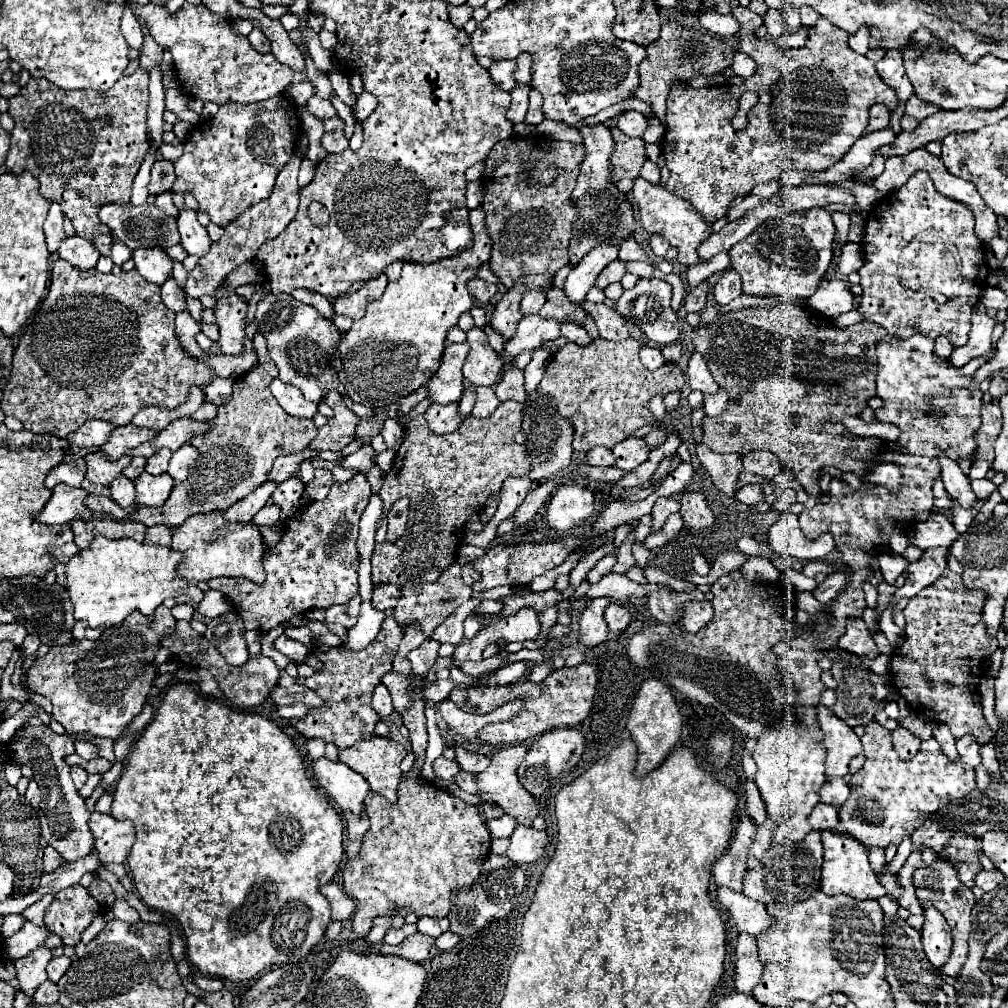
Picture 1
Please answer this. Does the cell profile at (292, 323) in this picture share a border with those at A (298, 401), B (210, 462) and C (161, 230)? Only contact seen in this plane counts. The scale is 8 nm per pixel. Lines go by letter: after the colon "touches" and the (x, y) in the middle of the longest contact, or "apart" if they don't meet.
A: touches (298, 389)
B: touches (268, 352)
C: apart

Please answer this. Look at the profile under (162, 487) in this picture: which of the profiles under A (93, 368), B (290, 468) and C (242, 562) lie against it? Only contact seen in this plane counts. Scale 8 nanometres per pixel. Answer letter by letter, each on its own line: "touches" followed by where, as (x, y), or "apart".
A: apart
B: apart
C: apart

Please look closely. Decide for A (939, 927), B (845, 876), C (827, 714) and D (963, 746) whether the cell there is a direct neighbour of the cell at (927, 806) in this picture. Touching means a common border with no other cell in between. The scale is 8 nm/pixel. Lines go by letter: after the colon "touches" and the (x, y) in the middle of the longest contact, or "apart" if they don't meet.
A: apart
B: touches (857, 839)
C: touches (861, 746)
D: touches (967, 763)

